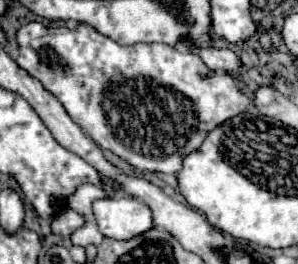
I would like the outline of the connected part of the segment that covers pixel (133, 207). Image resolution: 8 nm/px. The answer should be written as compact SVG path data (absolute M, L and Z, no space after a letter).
M101 198L93 202L99 232L107 238L125 240L153 226L151 210L137 198Z

